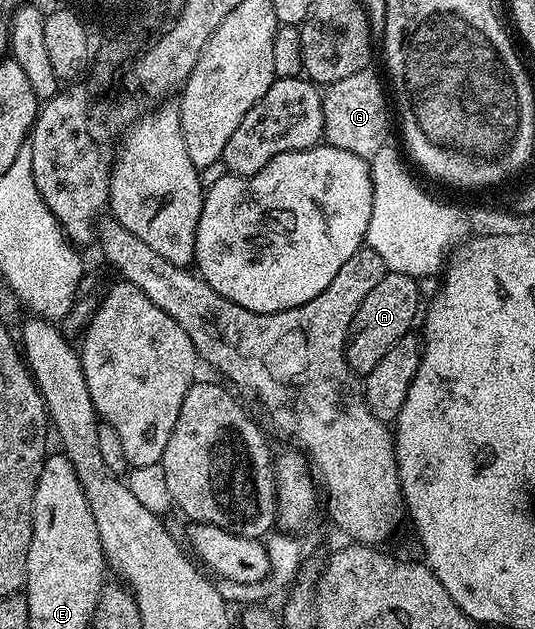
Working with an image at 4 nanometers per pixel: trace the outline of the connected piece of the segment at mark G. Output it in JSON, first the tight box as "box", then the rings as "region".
{"box":[322,67,389,159],"region":[[[368,67],[353,75],[345,75],[345,79],[337,79],[322,90],[323,136],[326,144],[341,147],[341,151],[353,151],[353,155],[368,159],[389,141],[387,137],[389,97],[385,92],[384,82],[383,85],[379,82],[379,77],[373,70],[374,68]]]}

